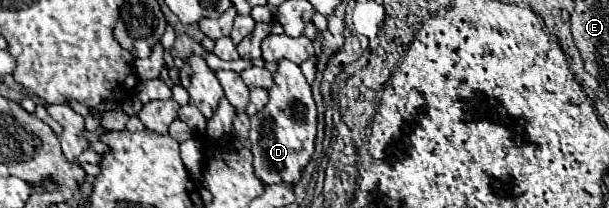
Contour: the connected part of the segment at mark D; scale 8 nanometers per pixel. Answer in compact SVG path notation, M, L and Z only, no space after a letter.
M281 60L279 62L279 70L275 72L275 84L273 88L269 88L269 104L257 114L257 124L253 124L253 116L251 116L251 152L253 152L253 168L255 168L255 176L271 186L271 184L279 184L285 182L287 186L295 186L301 180L301 170L307 166L307 162L313 156L315 150L315 134L317 134L317 108L311 96L311 86L307 84L301 68L289 60Z

